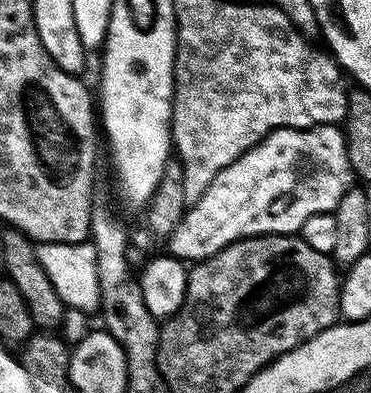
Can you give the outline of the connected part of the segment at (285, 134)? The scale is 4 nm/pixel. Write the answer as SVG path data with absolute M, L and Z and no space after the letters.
M325 123L321 127L310 127L302 129L300 127L280 127L277 131L272 131L266 139L262 139L250 151L243 153L243 157L239 157L231 165L227 165L227 169L220 171L211 181L211 185L207 185L207 189L203 193L203 197L199 197L186 210L182 220L179 221L178 227L171 233L167 240L168 254L174 259L188 261L190 264L201 262L202 259L210 259L215 253L219 253L227 245L231 245L240 239L250 239L256 235L291 235L300 232L301 226L307 221L307 217L318 215L319 213L332 213L336 211L339 201L343 197L343 193L347 193L350 187L354 186L355 176L353 166L349 160L347 153L347 145L345 144L345 132L340 126Z

